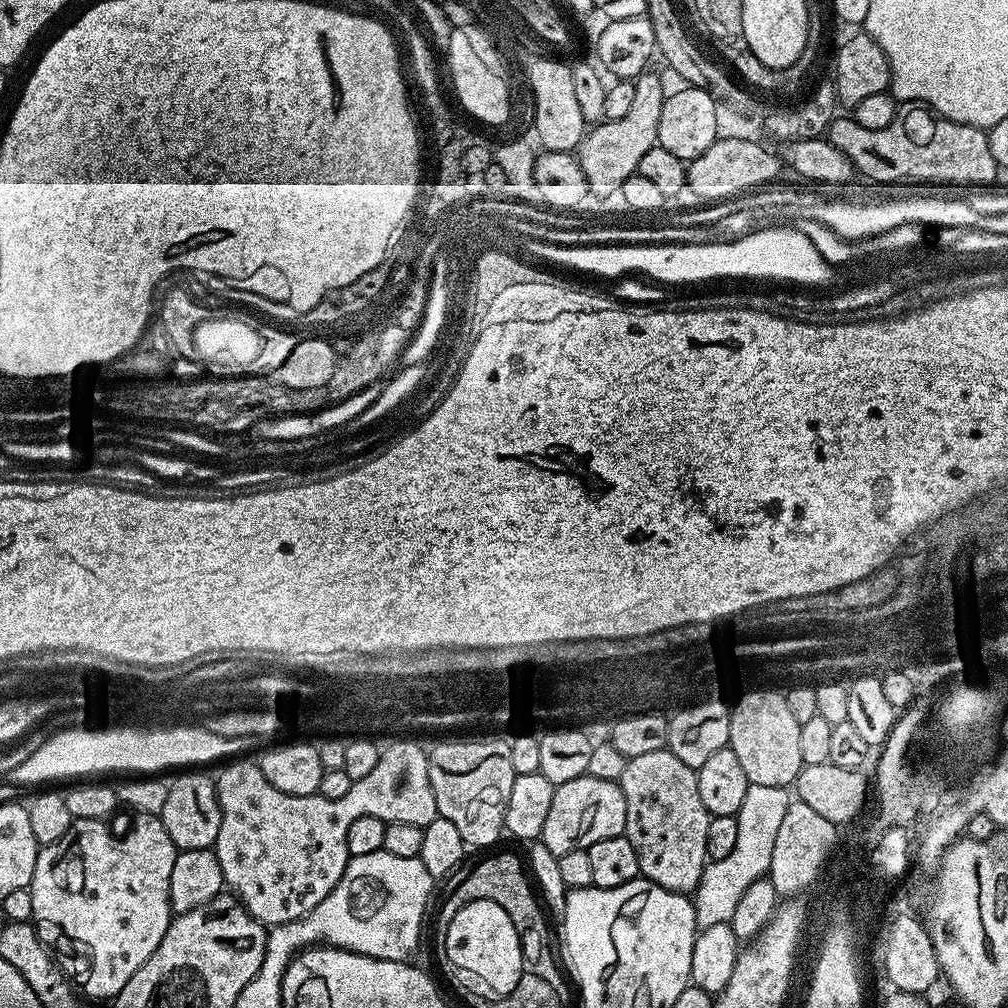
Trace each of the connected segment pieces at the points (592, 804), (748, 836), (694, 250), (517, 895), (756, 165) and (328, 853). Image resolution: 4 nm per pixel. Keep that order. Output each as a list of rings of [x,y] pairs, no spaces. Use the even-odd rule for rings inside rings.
[[[585,774],[556,785],[554,802],[550,802],[546,826],[542,826],[539,843],[558,857],[570,854],[570,850],[594,846],[594,842],[602,842],[602,838],[623,836],[625,826],[626,798],[619,783]]]
[[[758,783],[748,785],[745,801],[735,815],[738,839],[734,851],[726,858],[705,864],[702,878],[691,897],[696,911],[697,929],[729,923],[742,894],[746,894],[746,890],[750,890],[754,882],[767,877],[770,858],[774,854],[774,841],[782,826],[783,815],[792,801],[788,794],[789,791],[785,788],[761,786]]]
[[[775,226],[775,227],[763,227],[760,232],[750,234],[749,237],[744,237],[740,241],[730,242],[728,245],[684,245],[679,243],[674,244],[590,244],[588,247],[572,247],[570,245],[560,244],[548,244],[542,240],[527,241],[528,252],[533,261],[542,262],[545,260],[548,264],[561,264],[564,268],[573,268],[576,272],[589,272],[592,276],[616,276],[615,278],[624,278],[629,274],[641,274],[644,273],[651,277],[653,281],[661,280],[664,284],[696,284],[699,280],[724,280],[727,276],[745,276],[748,280],[789,280],[789,285],[800,286],[796,284],[824,284],[828,280],[828,271],[830,271],[830,265],[824,260],[822,254],[815,249],[814,243],[810,238],[800,232],[799,227],[796,226]]]
[[[496,852],[485,858],[481,864],[472,868],[472,873],[453,890],[448,901],[440,908],[440,924],[446,926],[462,906],[479,900],[498,902],[506,914],[510,914],[510,922],[514,922],[514,930],[518,930],[518,938],[524,955],[524,971],[534,978],[542,978],[542,982],[550,982],[554,990],[563,993],[564,976],[556,965],[556,956],[552,953],[552,940],[548,937],[548,920],[544,917],[545,909],[538,899],[537,889],[526,871],[526,864],[512,852]],[[537,900],[537,901],[536,901]],[[541,908],[541,909],[540,909]],[[544,911],[544,912],[543,912]]]
[[[740,136],[718,138],[697,160],[687,165],[688,183],[696,196],[704,200],[724,200],[727,196],[736,196],[739,192],[751,193],[761,186],[771,185],[772,179],[782,171],[782,163],[772,148],[763,148],[752,140],[743,140]]]
[[[238,758],[231,761],[230,763],[232,764],[228,765],[220,776],[217,775],[216,778],[218,800],[221,806],[221,826],[220,830],[218,830],[214,851],[218,862],[222,866],[224,883],[231,889],[236,899],[243,904],[245,910],[265,926],[301,920],[303,916],[310,914],[310,910],[314,910],[314,906],[318,906],[318,902],[322,902],[322,898],[326,898],[326,894],[330,894],[330,890],[334,890],[334,886],[338,886],[338,882],[342,878],[342,874],[346,870],[350,859],[348,852],[332,852],[332,804],[328,804],[330,798],[322,798],[319,793],[314,795],[286,794],[266,781],[265,775],[262,774],[257,761],[252,760],[250,762],[244,759],[246,758]]]

